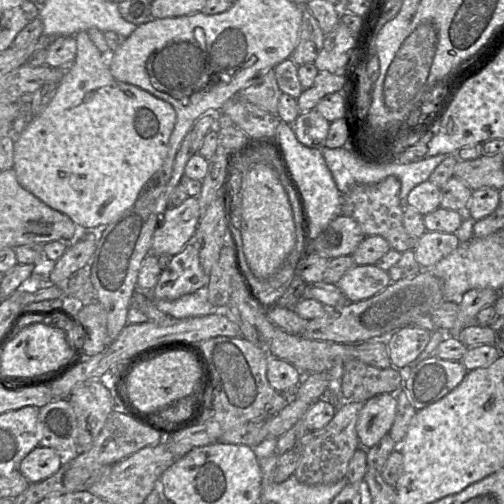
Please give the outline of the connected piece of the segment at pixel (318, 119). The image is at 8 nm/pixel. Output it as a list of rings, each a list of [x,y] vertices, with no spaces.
[[[316,109],[300,113],[292,124],[293,131],[303,145],[320,149],[325,145],[330,122]]]

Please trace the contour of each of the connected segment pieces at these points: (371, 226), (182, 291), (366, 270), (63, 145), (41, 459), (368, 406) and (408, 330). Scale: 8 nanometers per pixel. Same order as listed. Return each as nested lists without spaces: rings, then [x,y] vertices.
[[[388,176],[374,184],[360,184],[342,194],[342,214],[353,218],[360,225],[365,236],[379,235],[388,241],[391,249],[401,253],[413,250],[416,240],[410,236],[403,225],[404,204],[399,193],[400,180],[395,176]]]
[[[188,242],[161,271],[157,284],[151,290],[151,297],[153,300],[178,299],[205,287],[208,276],[202,268],[196,247]]]
[[[355,265],[335,284],[348,301],[360,301],[383,291],[392,283],[387,271],[373,265]]]
[[[86,31],[73,37],[76,55],[56,85],[53,98],[14,138],[13,170],[24,189],[68,216],[79,229],[102,231],[135,203],[144,184],[162,166],[176,114],[167,102],[116,81],[109,71],[107,58],[93,45]]]
[[[39,445],[21,461],[19,472],[29,483],[36,483],[51,477],[60,467],[59,452]]]
[[[390,393],[376,395],[364,402],[356,423],[360,447],[369,449],[389,434],[397,404],[395,395]]]
[[[405,326],[386,338],[393,367],[401,369],[412,363],[426,348],[431,338],[427,329]]]

